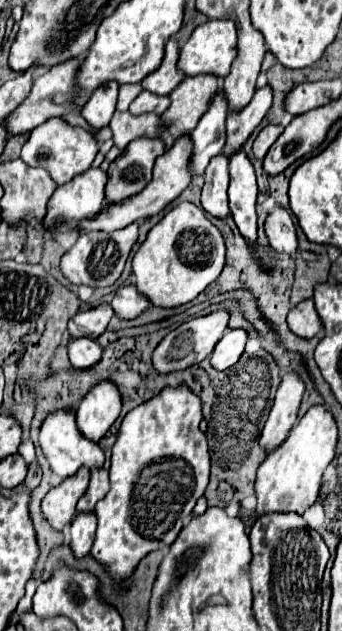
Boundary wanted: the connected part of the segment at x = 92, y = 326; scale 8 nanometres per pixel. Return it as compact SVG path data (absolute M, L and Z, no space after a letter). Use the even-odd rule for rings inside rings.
M100 304L96 308L78 312L70 322L68 322L68 332L72 338L88 336L88 338L98 338L106 328L110 318L114 316L114 310L110 304Z

